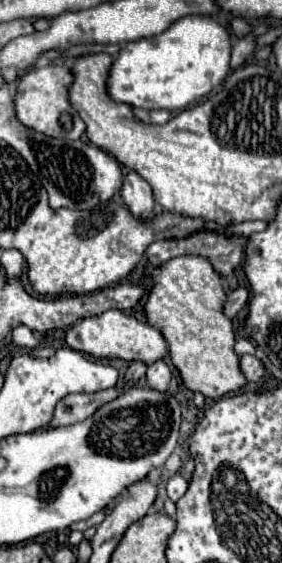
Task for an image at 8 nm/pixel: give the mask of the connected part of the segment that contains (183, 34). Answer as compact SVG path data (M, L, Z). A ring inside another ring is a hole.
M187 16L177 20L173 26L169 26L165 32L153 38L127 42L111 66L111 72L107 76L107 92L115 102L125 102L131 104L133 108L183 110L201 100L203 96L207 96L217 84L223 82L229 70L229 54L231 54L229 34L221 24L217 24L209 16Z

